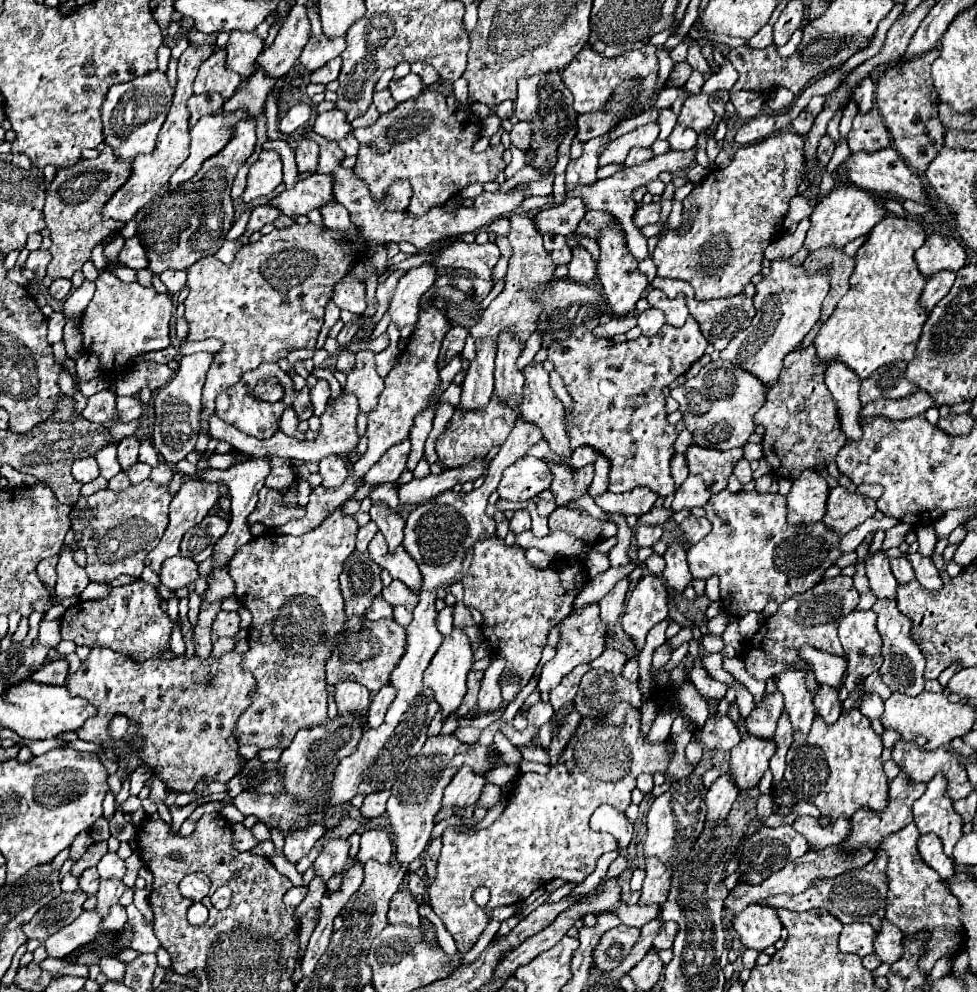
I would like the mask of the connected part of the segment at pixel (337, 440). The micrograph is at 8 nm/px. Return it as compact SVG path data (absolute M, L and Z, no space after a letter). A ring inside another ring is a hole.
M341 395L337 401L329 401L327 411L321 417L321 431L317 435L317 439L313 441L297 441L297 439L283 439L283 431L277 431L271 439L259 441L255 437L249 437L241 431L237 431L235 427L229 427L227 423L223 423L223 419L219 419L217 415L211 415L209 419L209 431L213 439L221 439L231 443L237 451L243 451L249 457L257 457L257 455L277 455L277 457L287 457L287 459L301 459L301 461L321 461L323 457L331 455L331 453L345 453L345 451L353 451L359 443L359 435L357 435L357 425L355 425L355 417L359 415L357 409L357 399L355 395Z

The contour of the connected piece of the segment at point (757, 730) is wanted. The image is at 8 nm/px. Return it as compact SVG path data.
M777 691L775 695L765 697L763 705L755 707L751 717L747 719L747 727L751 735L759 739L773 739L781 713L783 713L783 695L779 695Z

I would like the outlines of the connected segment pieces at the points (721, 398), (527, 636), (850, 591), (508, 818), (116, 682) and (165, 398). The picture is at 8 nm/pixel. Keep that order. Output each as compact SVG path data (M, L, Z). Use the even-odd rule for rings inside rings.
M719 359L705 365L697 377L687 379L683 385L673 389L671 397L679 401L679 411L683 413L681 421L693 435L695 445L727 451L743 447L753 433L753 415L765 403L765 387L757 377L749 375L741 367L731 367L731 363Z
M497 537L475 543L473 563L463 577L463 605L483 615L481 631L489 647L495 647L505 659L505 669L499 679L503 703L509 705L527 685L539 665L541 651L547 645L547 633L573 611L573 599L583 589L583 567L565 561L549 569L537 569L525 561L525 551L519 547L505 547Z
M837 575L833 579L823 579L821 583L811 587L811 591L805 591L803 595L793 595L791 599L783 601L779 605L777 613L767 617L751 639L743 641L741 659L745 663L747 673L751 677L755 677L757 681L769 681L769 679L775 679L777 675L781 675L783 671L803 669L807 689L811 689L811 695L819 693L819 683L815 679L811 665L807 661L803 661L801 647L807 643L809 647L815 647L819 651L843 655L843 647L837 637L837 627L845 615L855 611L857 603L859 603L859 595L853 587L853 581L851 581L851 577L843 577L843 575ZM797 621L805 621L805 623L797 623ZM807 621L829 621L829 623L811 625Z
M627 705L627 743L631 743L631 771L627 771L625 777L617 781L595 779L591 773L585 773L579 767L575 767L575 759L571 759L571 747L567 747L559 763L551 767L547 775L539 775L539 773L519 775L519 779L511 785L513 791L511 791L509 805L493 825L489 825L487 829L477 829L467 833L459 833L455 827L445 829L443 849L437 861L437 879L429 887L429 905L443 921L445 929L453 935L461 955L465 955L477 943L479 935L485 931L487 923L491 921L489 919L491 909L501 905L515 905L521 901L521 897L529 897L533 891L537 891L539 887L543 887L555 877L563 877L567 881L583 881L589 875L589 866L594 868L595 862L603 853L617 849L617 841L613 835L597 833L589 827L591 813L603 804L625 811L631 805L631 791L635 789L635 777L639 773L651 773L651 775L657 771L665 773L671 759L671 753L667 753L665 743L659 743L659 745L645 743L645 737L639 735L639 717L641 717L641 711ZM477 887L487 887L491 891L491 899L485 907L477 905L471 897Z
M95 647L95 649L91 649L89 659L85 663L81 663L79 671L75 675L71 675L65 685L69 687L71 695L85 697L85 699L89 699L89 703L93 703L99 709L97 717L87 719L87 723L77 731L79 739L93 741L103 747L109 745L119 757L123 753L129 737L135 733L135 723L141 723L139 739L135 743L131 757L127 759L127 771L135 769L139 763L149 763L153 769L159 769L159 775L169 789L181 791L181 793L191 791L201 777L207 777L209 781L213 781L213 779L229 781L233 775L237 775L241 771L241 765L237 763L239 753L237 753L237 741L233 737L233 727L235 727L235 721L239 719L241 711L247 709L247 705L251 703L247 699L247 695L255 687L255 679L253 679L253 675L249 675L249 671L243 671L241 655L237 655L233 651L227 653L219 661L207 659L203 663L197 657L183 659L183 657L173 657L171 651L165 651L163 655L155 655L151 661L137 665L127 655L113 653L107 647L103 647L103 649ZM115 713L125 713L131 719L127 737L119 743L113 743L107 737L107 725ZM139 747L143 747L141 761L137 761Z
M193 353L183 355L179 361L179 371L175 377L159 387L153 395L155 405L155 427L153 427L153 445L166 462L176 464L184 460L193 451L199 435L199 409L201 409L201 389L205 383L205 373L213 361L211 353Z

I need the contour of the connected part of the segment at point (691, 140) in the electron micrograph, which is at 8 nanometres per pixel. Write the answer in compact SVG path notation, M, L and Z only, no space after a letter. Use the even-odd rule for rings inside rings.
M675 125L673 133L667 137L669 141L669 147L673 151L689 151L697 145L697 133L689 127L683 127L683 125Z

